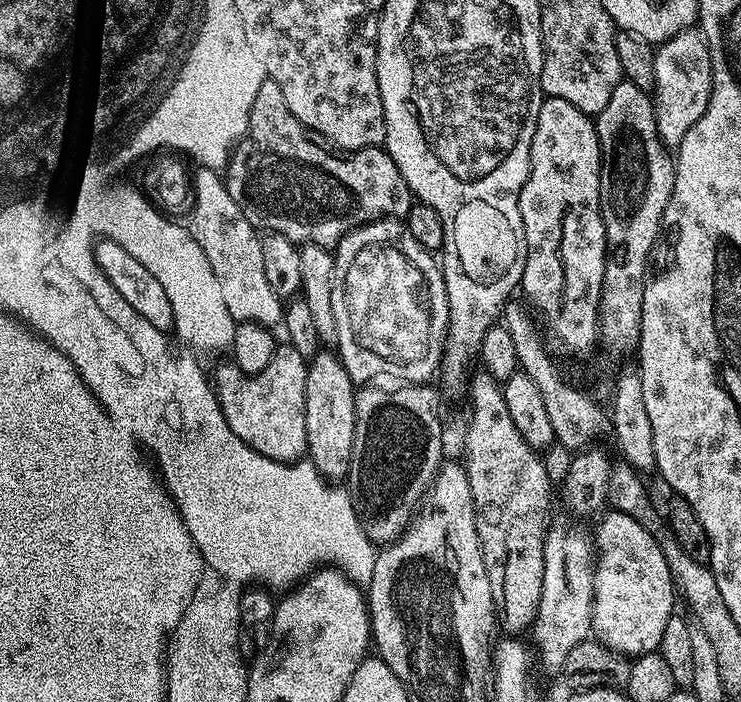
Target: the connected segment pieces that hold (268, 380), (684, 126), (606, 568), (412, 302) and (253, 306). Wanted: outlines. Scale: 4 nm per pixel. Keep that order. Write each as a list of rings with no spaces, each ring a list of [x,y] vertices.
[[[289,344],[279,345],[266,368],[254,374],[243,372],[234,362],[220,365],[210,378],[219,408],[226,418],[227,426],[242,442],[272,461],[295,463],[307,455],[307,434],[305,424],[305,392],[307,359],[298,354]]]
[[[693,26],[664,41],[655,49],[655,54],[654,111],[656,125],[665,141],[672,142],[685,136],[690,130],[690,126],[694,126],[694,122],[698,122],[702,118],[712,97],[710,46],[699,27]]]
[[[608,510],[599,520],[592,569],[592,632],[595,639],[621,656],[635,658],[655,652],[666,622],[674,615],[672,603],[678,600],[670,566],[656,539],[634,518]]]
[[[399,219],[375,220],[372,224],[353,229],[335,245],[334,255],[331,305],[337,327],[335,347],[352,383],[364,386],[379,381],[376,380],[379,376],[389,376],[398,380],[394,382],[408,386],[431,381],[431,376],[439,373],[440,358],[444,354],[444,335],[448,333],[448,299],[437,257],[418,246],[407,223]]]
[[[202,167],[198,175],[199,208],[189,224],[195,229],[194,240],[206,254],[212,272],[220,276],[222,302],[237,323],[279,325],[283,321],[284,306],[266,279],[259,231],[242,214],[229,185],[223,184],[215,169]]]

